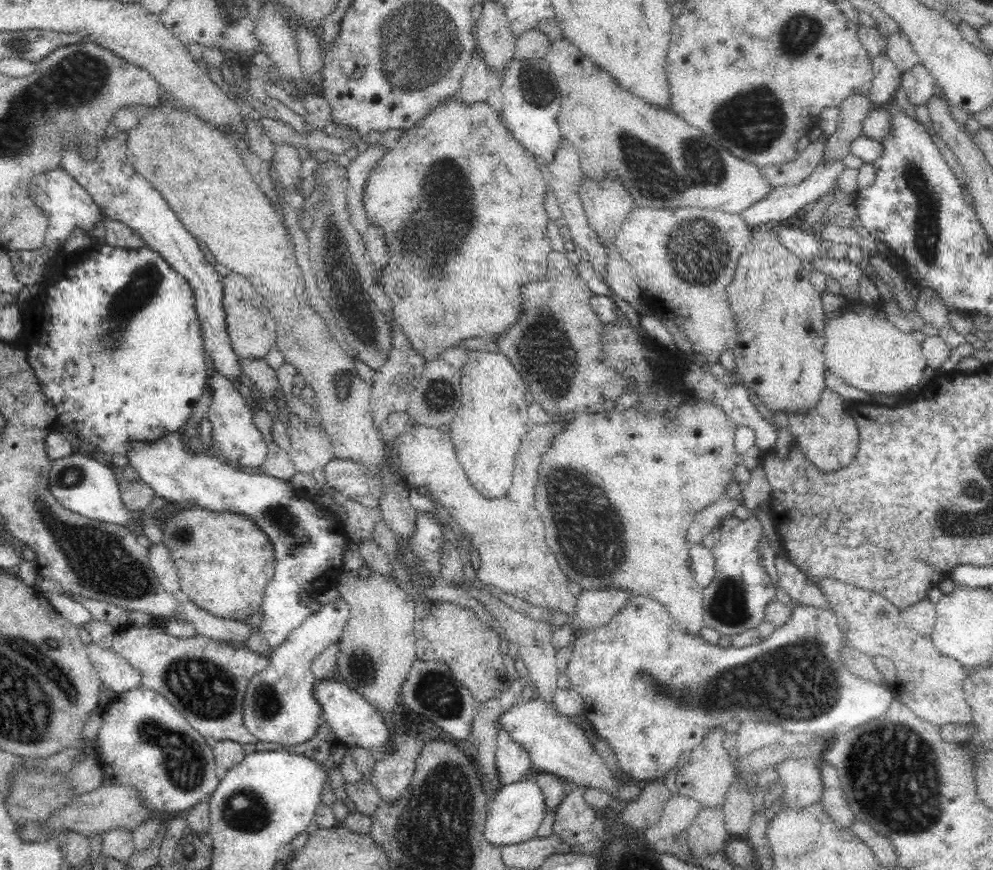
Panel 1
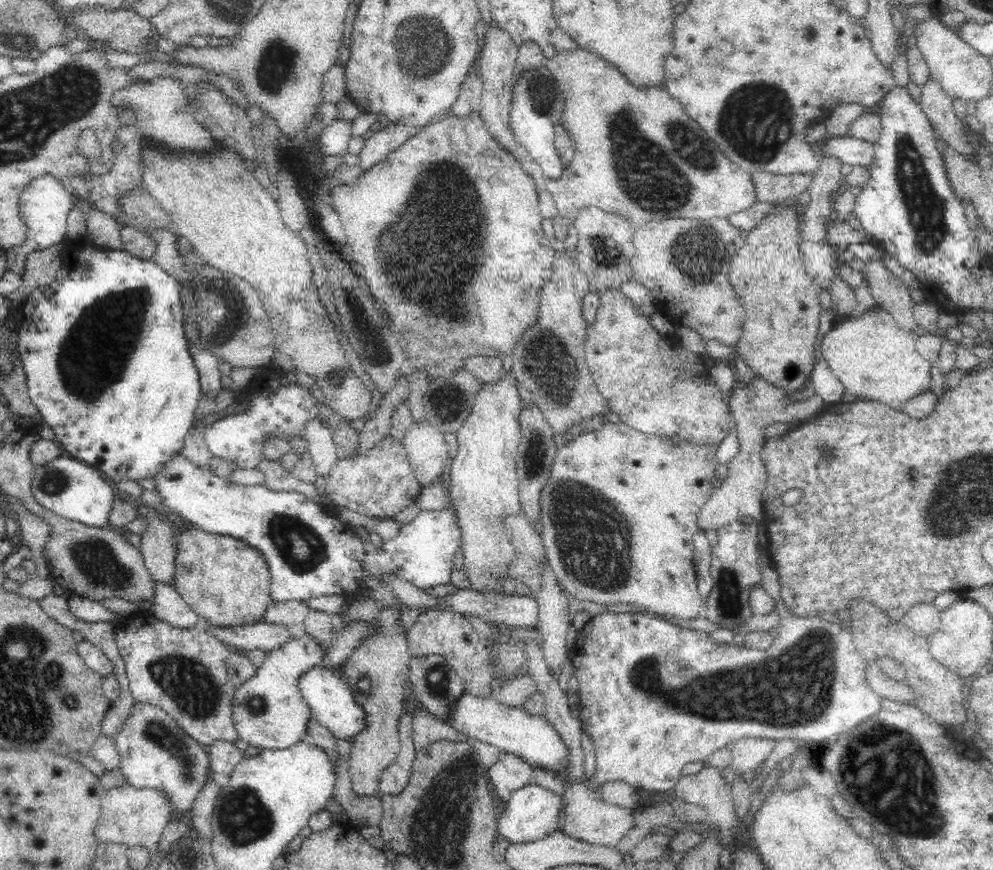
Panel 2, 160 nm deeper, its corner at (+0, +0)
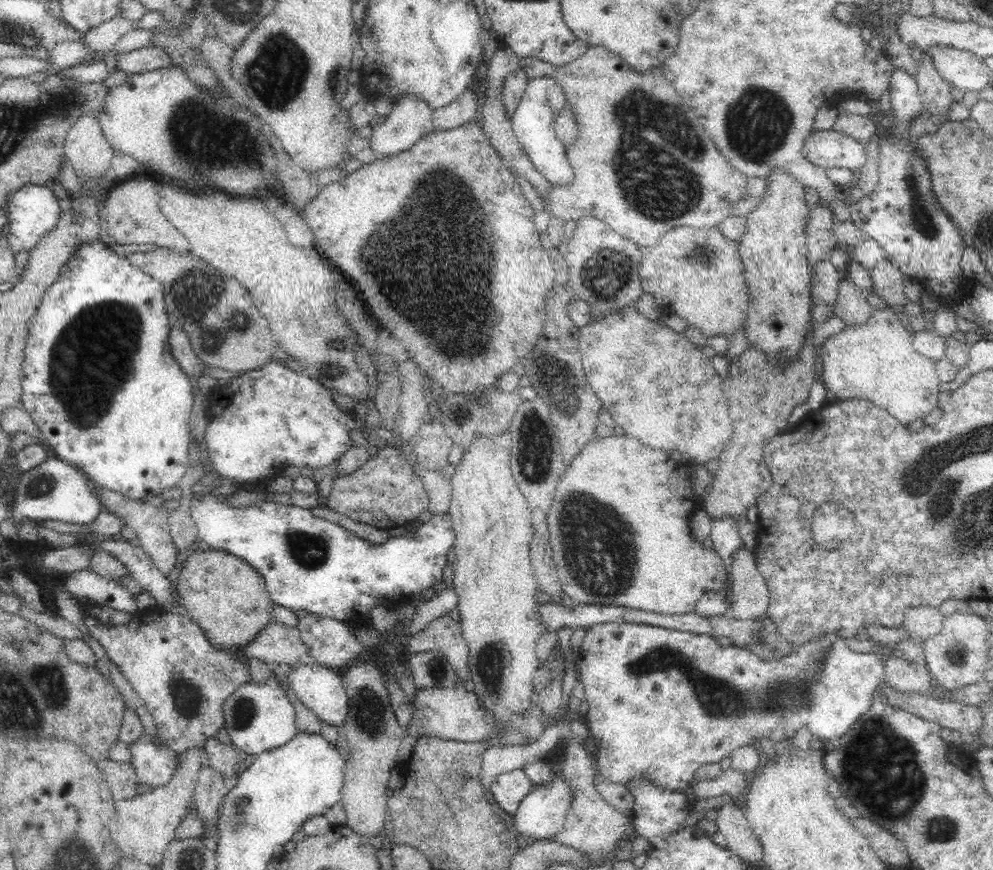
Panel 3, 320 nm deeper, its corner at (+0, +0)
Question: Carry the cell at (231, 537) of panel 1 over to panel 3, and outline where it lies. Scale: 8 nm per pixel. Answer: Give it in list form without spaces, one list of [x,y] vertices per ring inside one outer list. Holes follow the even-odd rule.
[[[197,551],[183,562],[175,582],[185,613],[200,625],[218,650],[238,652],[273,622],[270,595],[262,577],[238,557],[224,551]]]

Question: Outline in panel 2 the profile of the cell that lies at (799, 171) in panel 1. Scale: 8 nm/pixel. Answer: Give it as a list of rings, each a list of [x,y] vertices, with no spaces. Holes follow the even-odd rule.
[[[754,171],[751,173],[754,185],[754,203],[782,203],[796,199],[809,188],[814,175],[789,174]]]

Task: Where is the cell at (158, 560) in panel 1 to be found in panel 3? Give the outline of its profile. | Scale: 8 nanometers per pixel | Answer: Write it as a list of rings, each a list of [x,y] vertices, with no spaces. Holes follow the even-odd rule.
[[[91,484],[91,488],[94,491],[94,495],[98,497],[102,509],[118,515],[124,521],[124,524],[127,524],[132,530],[136,531],[137,537],[140,539],[141,547],[150,556],[154,566],[162,574],[165,574],[165,576],[170,574],[172,568],[174,568],[174,562],[176,562],[176,559],[174,559],[176,558],[176,551],[174,551],[172,537],[168,533],[169,511],[157,508],[153,502],[135,502],[120,493],[108,490],[100,485]]]

